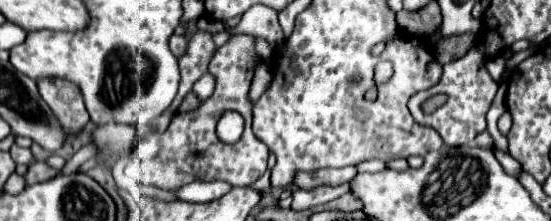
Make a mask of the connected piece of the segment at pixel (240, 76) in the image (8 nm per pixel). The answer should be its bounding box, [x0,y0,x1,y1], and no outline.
[143,34,269,192]

